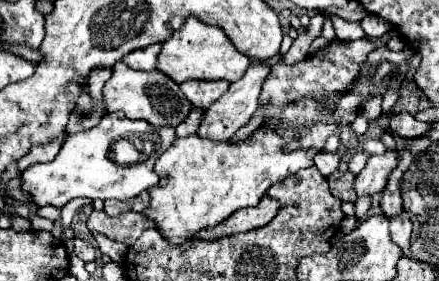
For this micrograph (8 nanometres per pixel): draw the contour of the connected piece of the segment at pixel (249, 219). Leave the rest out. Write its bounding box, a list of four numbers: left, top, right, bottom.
[195,195,279,241]

